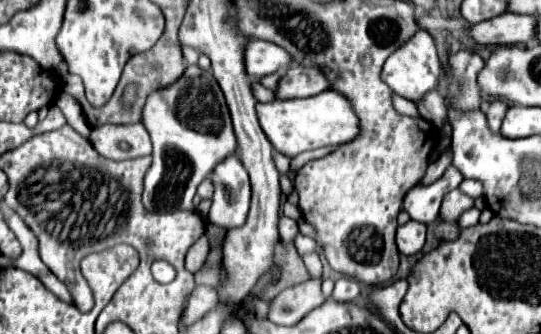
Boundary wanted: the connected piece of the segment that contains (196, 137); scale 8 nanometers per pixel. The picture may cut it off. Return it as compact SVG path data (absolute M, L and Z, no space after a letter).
M189 65L175 83L159 91L153 91L145 101L141 123L145 125L147 133L151 135L151 143L153 143L153 165L145 175L143 205L153 213L173 211L175 205L177 209L193 209L191 199L195 197L197 185L203 179L207 179L211 169L219 161L223 161L223 157L235 153L235 145L237 145L223 91L217 85L211 69L203 71L199 65Z

